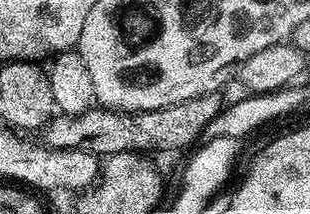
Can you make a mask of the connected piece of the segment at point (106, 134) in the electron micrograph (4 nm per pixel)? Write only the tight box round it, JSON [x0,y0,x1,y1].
[40,93,224,157]

